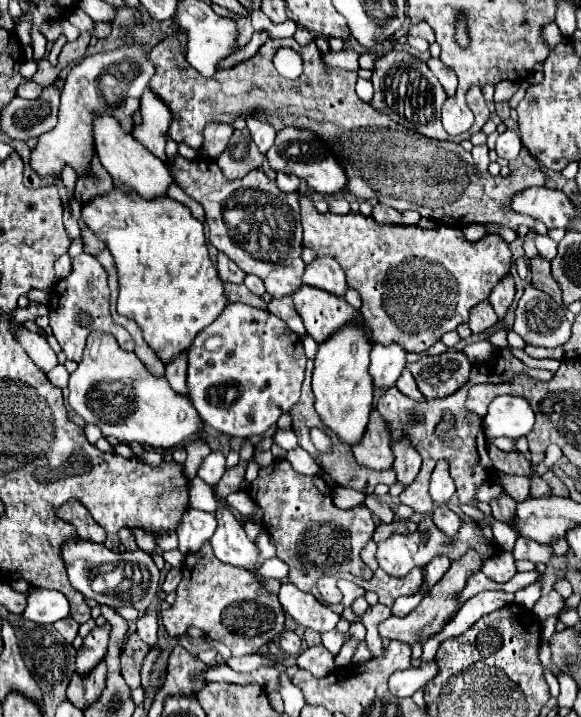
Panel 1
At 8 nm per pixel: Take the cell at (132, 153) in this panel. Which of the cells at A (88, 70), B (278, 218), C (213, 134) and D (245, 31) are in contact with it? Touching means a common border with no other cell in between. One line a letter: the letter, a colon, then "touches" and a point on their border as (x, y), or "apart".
A: touches (111, 115)
B: touches (169, 172)
C: apart
D: apart

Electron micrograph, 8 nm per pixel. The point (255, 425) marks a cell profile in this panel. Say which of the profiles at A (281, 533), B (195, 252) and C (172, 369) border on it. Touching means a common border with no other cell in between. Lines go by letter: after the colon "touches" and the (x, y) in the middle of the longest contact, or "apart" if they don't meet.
A: apart
B: touches (207, 326)
C: touches (186, 373)

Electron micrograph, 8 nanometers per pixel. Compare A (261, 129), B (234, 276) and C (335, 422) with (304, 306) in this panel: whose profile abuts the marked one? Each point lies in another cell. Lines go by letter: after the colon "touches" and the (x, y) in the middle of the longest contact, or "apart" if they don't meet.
A: apart
B: apart
C: touches (341, 327)

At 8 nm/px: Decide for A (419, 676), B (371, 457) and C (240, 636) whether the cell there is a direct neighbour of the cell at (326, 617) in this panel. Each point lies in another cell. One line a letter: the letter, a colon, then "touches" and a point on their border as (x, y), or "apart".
A: apart
B: apart
C: touches (280, 604)

